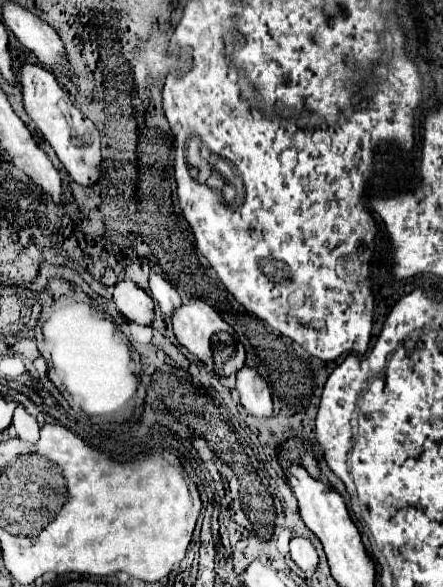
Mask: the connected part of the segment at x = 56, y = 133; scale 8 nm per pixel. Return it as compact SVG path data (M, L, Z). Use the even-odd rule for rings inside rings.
M22 63L18 67L20 87L24 95L24 109L32 123L42 131L44 139L52 145L58 159L64 163L70 177L80 185L92 185L98 181L98 167L102 161L100 155L100 133L94 123L84 117L60 89L56 77L44 69L40 63Z

